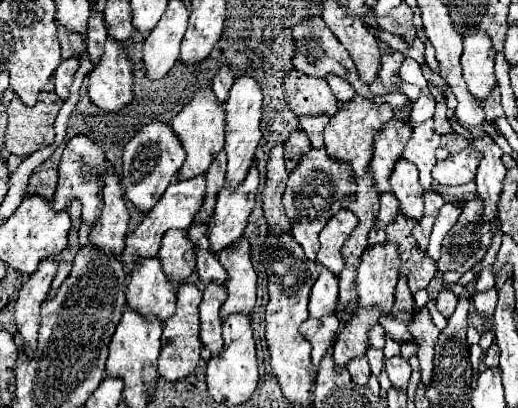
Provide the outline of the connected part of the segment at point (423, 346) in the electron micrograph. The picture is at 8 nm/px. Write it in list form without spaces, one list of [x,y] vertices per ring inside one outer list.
[[[427,308],[415,310],[415,320],[411,320],[411,332],[415,332],[415,344],[419,348],[417,358],[421,364],[421,382],[427,386],[433,368],[433,348],[439,338],[439,328],[431,322]]]

